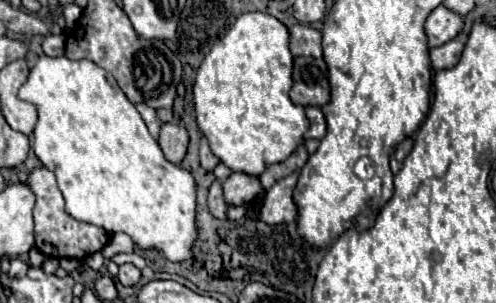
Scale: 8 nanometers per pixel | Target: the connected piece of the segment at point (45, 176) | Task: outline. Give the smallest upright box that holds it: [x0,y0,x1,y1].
[26,166,110,260]

